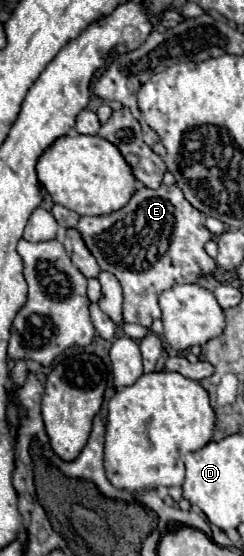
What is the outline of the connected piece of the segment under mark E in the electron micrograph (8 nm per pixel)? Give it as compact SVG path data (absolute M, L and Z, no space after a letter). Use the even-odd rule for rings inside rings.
M140 182L134 184L134 194L128 200L126 206L122 206L116 212L104 214L104 216L80 216L76 230L80 238L84 240L90 254L96 258L98 266L106 272L112 272L122 290L124 290L124 322L134 322L140 326L150 328L152 320L160 318L160 306L158 296L172 288L174 284L198 284L204 278L214 276L218 270L214 258L210 258L204 250L204 244L212 238L208 228L204 226L206 216L198 212L180 192L176 184L166 186L162 184L158 190L146 188Z

